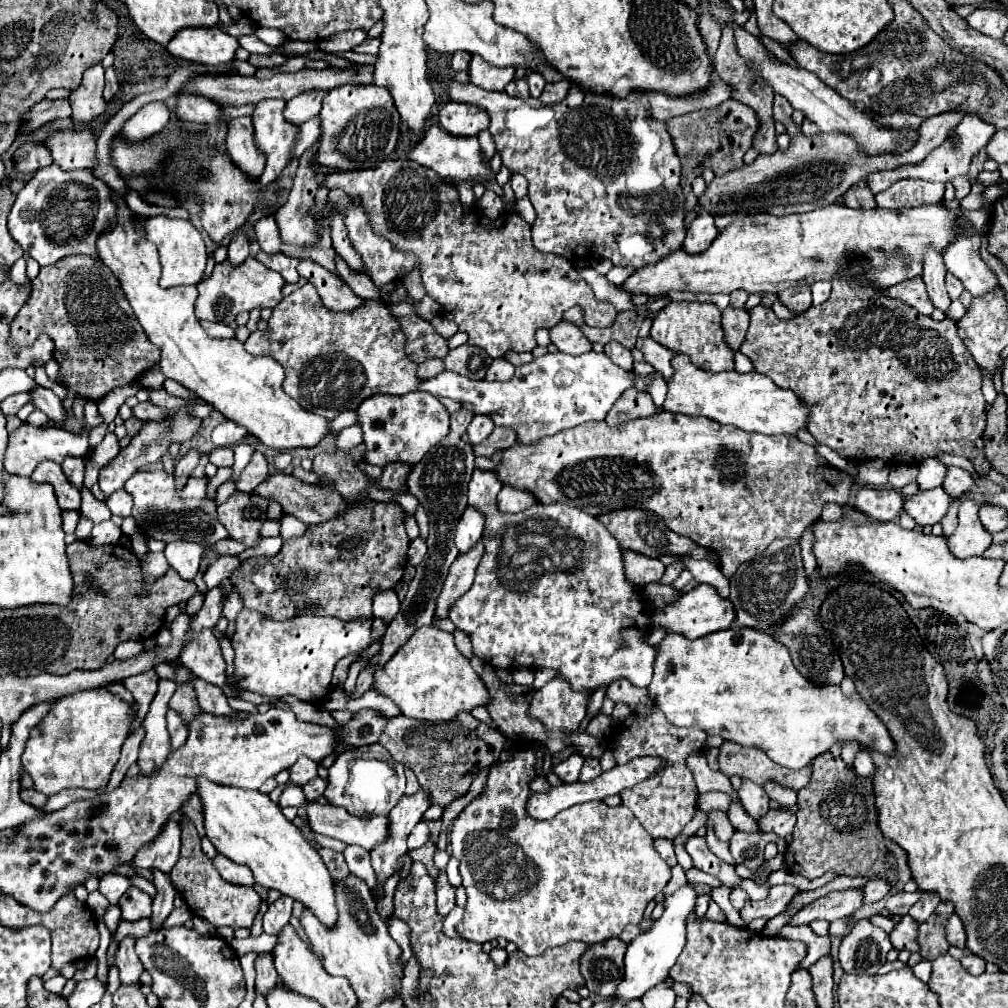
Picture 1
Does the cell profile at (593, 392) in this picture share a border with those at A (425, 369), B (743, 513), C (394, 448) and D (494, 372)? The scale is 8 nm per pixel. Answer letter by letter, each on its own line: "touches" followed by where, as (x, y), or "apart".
A: touches (433, 376)
B: touches (560, 431)
C: touches (428, 392)
D: touches (501, 381)

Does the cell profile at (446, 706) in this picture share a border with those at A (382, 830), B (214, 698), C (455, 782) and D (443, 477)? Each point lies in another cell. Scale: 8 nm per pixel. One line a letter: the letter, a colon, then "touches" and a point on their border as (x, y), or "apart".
A: apart
B: apart
C: touches (436, 721)
D: touches (396, 652)

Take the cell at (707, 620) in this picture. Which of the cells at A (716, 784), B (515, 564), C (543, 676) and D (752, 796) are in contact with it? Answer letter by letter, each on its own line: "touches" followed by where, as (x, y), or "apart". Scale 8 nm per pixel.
A: apart
B: touches (651, 618)
C: apart
D: apart

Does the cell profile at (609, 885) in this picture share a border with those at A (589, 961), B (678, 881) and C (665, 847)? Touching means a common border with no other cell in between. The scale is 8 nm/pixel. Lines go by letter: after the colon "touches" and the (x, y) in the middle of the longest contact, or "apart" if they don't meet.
A: touches (604, 941)
B: touches (669, 880)
C: touches (660, 855)

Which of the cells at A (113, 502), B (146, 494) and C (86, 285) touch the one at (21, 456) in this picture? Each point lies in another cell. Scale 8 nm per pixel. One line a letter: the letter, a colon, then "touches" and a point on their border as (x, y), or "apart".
A: apart
B: apart
C: touches (63, 429)

